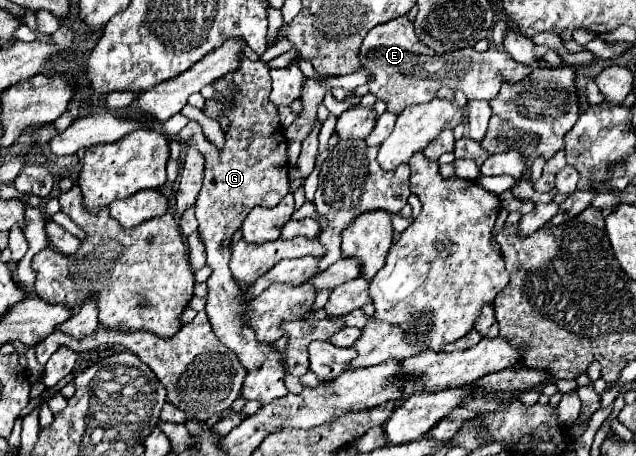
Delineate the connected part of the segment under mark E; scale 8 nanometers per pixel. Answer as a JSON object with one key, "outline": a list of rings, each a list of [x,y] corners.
{"outline":[[[407,17],[393,19],[373,29],[361,45],[361,59],[365,61],[365,69],[373,73],[369,91],[377,99],[383,99],[391,113],[401,113],[401,109],[405,109],[407,105],[429,103],[435,97],[437,89],[445,85],[453,91],[463,89],[469,99],[491,101],[499,93],[501,83],[519,83],[531,75],[531,67],[513,61],[507,51],[499,51],[493,47],[485,53],[477,53],[475,49],[471,49],[469,63],[463,59],[443,59],[439,53],[433,53],[433,49],[417,41],[417,35],[413,33],[413,21],[409,21]]]}

